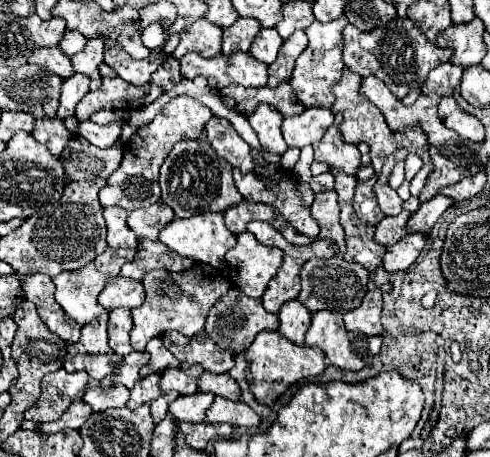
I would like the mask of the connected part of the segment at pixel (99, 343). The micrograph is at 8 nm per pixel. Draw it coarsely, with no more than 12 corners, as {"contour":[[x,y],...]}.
{"contour":[[108,314],[82,328],[70,354],[112,354],[106,336]]}

